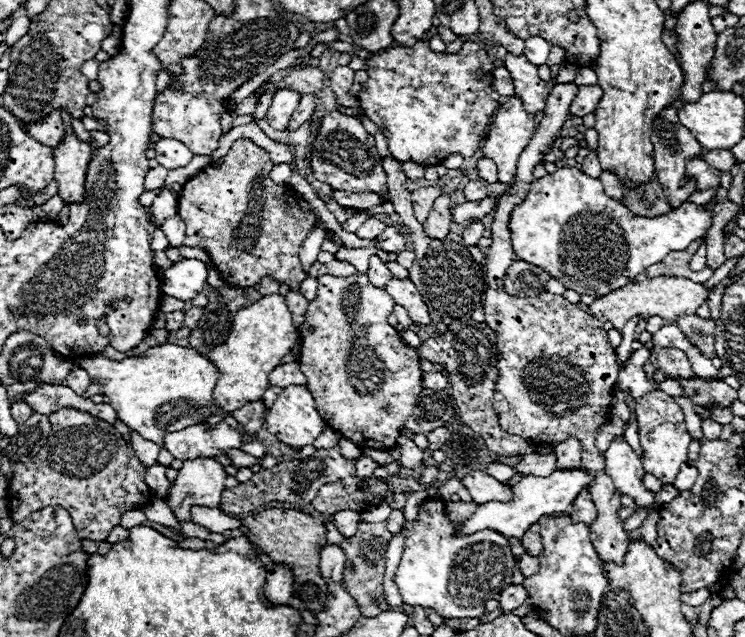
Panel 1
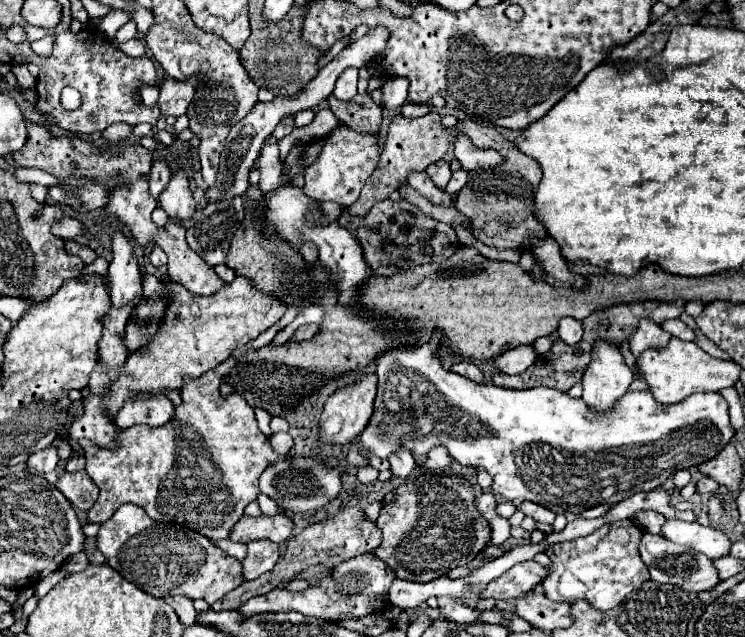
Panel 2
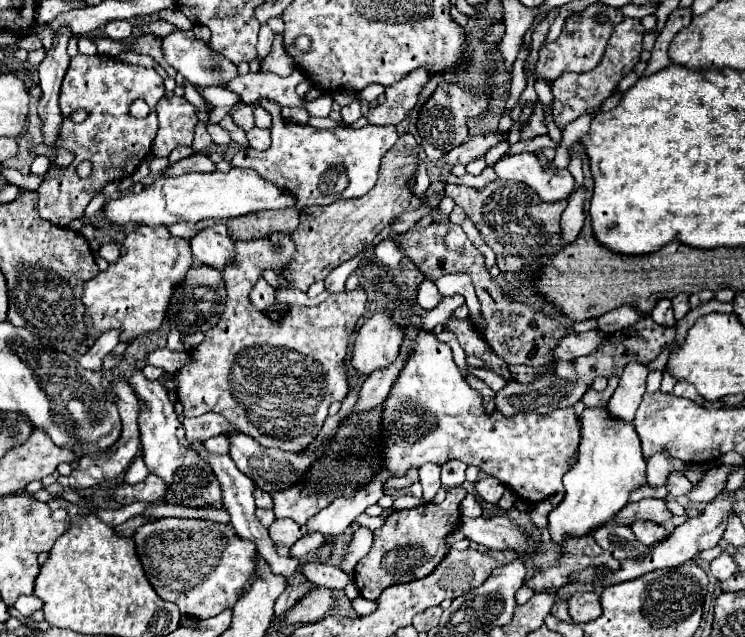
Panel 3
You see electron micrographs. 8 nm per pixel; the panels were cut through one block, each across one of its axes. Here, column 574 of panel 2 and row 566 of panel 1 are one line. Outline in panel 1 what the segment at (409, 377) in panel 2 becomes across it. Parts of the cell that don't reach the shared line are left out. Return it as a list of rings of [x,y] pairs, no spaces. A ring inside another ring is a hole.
[[[434,498],[424,500],[418,518],[406,528],[406,546],[394,582],[400,590],[402,602],[408,606],[432,608],[442,618],[478,618],[486,610],[484,608],[486,600],[498,598],[504,586],[510,586],[510,576],[514,572],[516,558],[510,552],[508,540],[502,534],[496,534],[494,530],[484,530],[472,536],[458,536],[458,538],[454,538],[452,532],[454,522],[444,516],[444,502]]]

